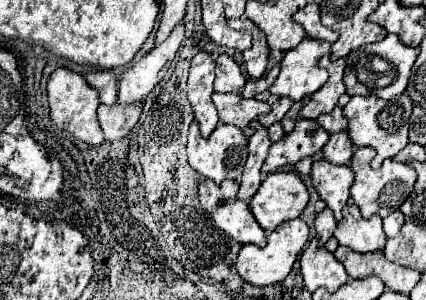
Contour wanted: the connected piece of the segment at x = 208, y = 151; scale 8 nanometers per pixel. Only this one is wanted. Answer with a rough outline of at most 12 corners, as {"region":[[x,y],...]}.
{"region":[[219,122],[189,128],[189,166],[213,182],[241,178],[247,138]]}

